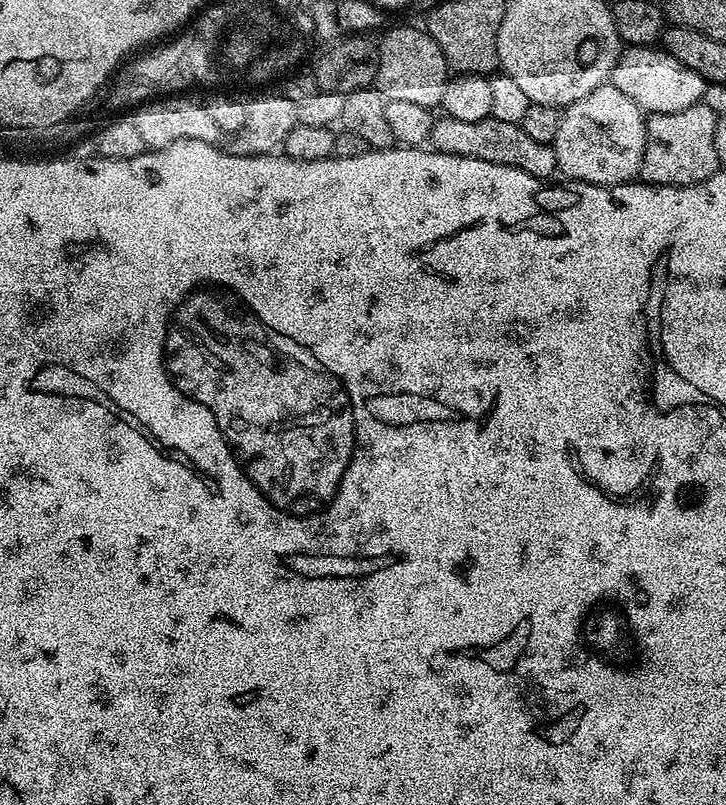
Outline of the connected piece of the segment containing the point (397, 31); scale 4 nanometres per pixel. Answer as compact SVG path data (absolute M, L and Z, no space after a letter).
M423 27L391 28L378 40L380 65L376 71L375 87L379 88L385 100L414 102L418 106L435 109L450 79L450 69L438 42L434 42Z

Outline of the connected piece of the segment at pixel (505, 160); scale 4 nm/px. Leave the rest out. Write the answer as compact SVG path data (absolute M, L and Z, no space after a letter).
M436 118L432 121L431 151L454 154L462 158L478 158L482 162L494 162L498 166L514 166L534 178L547 181L557 175L556 150L552 144L534 142L519 124L498 122L491 118L482 122L458 122L458 118Z

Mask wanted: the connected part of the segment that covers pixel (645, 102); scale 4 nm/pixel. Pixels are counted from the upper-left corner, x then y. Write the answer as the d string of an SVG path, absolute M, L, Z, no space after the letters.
M628 46L621 51L610 77L610 83L630 102L640 107L641 112L651 114L674 114L690 106L701 103L704 99L706 81L690 66L678 62L668 52L656 46Z

